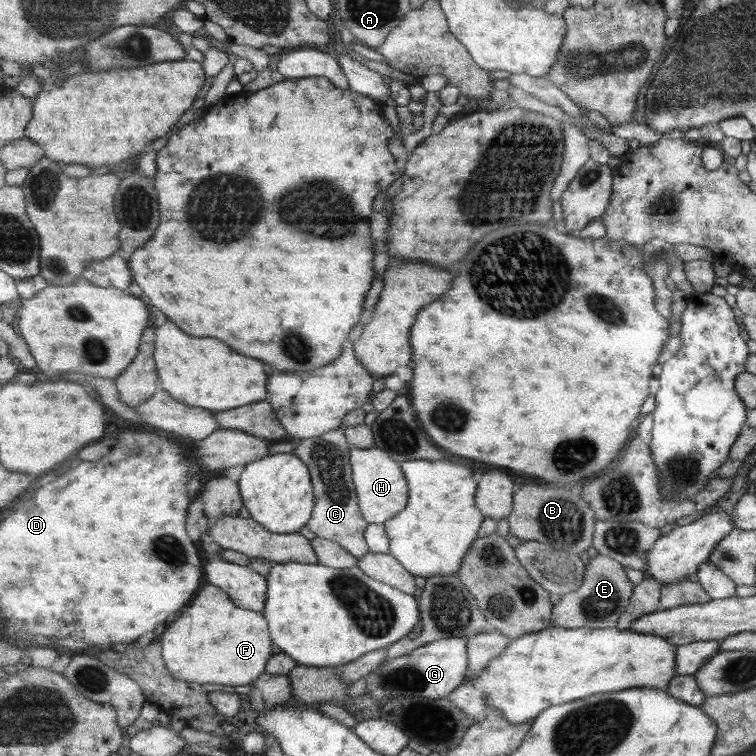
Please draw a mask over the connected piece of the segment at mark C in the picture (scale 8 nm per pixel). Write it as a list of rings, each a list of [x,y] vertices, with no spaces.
[[[343,428],[331,430],[322,434],[297,441],[294,452],[310,468],[316,503],[314,515],[307,526],[316,537],[333,540],[341,544],[347,552],[351,552],[357,560],[363,559],[369,552],[366,542],[366,531],[370,521],[363,517],[360,508],[358,491],[354,483],[351,462],[351,443]]]

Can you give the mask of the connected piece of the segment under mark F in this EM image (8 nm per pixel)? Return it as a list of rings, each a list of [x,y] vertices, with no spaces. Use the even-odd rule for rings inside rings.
[[[205,584],[181,618],[163,634],[162,656],[179,680],[190,683],[247,686],[266,672],[273,640],[264,613],[239,608],[221,588]]]

